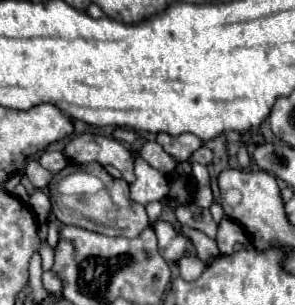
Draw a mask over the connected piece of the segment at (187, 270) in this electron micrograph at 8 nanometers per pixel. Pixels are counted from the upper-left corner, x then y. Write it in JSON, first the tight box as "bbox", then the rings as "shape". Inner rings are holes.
{"bbox":[180,253,206,281],"shape":[[[186,253],[180,257],[180,275],[186,281],[194,281],[202,275],[202,271],[206,269],[206,263],[200,261],[194,253]]]}

